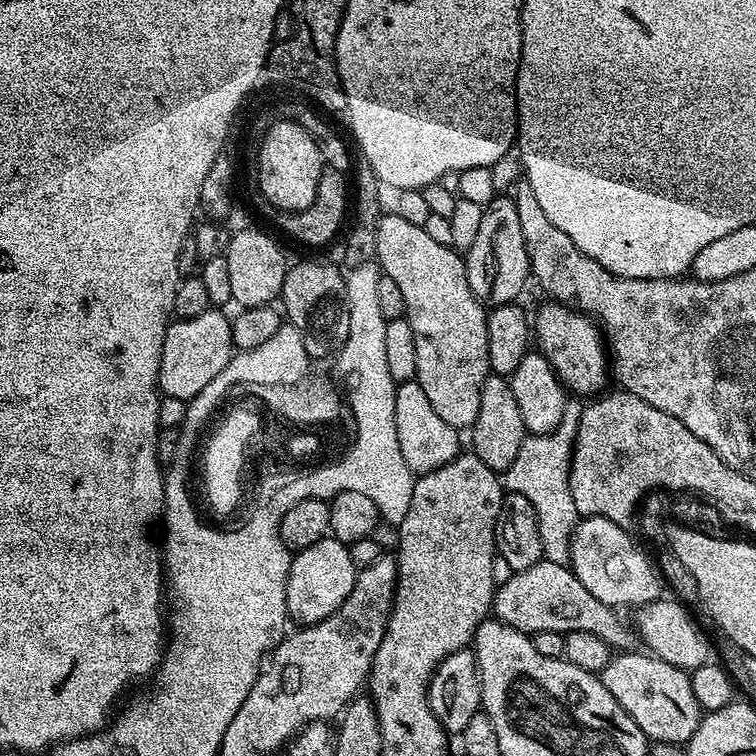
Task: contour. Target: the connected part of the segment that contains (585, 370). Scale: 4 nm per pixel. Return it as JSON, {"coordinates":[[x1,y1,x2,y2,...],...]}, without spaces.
{"coordinates":[[547,303,537,310,536,316,534,312,535,347,548,359,569,393,588,396,584,398,603,393,604,383,610,380,610,356,606,351,606,340,600,325,591,316,567,308,565,304]]}

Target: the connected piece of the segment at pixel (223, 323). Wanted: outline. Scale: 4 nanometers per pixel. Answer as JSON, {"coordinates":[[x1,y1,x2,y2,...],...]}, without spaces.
{"coordinates":[[209,310,198,314,198,318,186,318,185,320,176,318,169,323,160,351,159,391,164,396,182,398,186,402,195,401,196,395,204,392,206,386,210,386,210,382,214,382,214,378,218,378,218,374,222,374,225,366,232,361,234,355,232,322,227,315,224,317,220,312,223,311]]}

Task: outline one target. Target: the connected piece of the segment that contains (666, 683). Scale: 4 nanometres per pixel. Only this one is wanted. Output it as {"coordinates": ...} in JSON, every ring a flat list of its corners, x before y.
{"coordinates":[[624,650,613,655,612,660,599,673,600,681,618,698,618,704,638,722,638,726,647,734,649,741,656,744,675,744,677,746,687,745,688,740,698,730,702,709,698,698,694,698,694,686,692,677,687,671,670,662,660,660,654,654,644,650]]}

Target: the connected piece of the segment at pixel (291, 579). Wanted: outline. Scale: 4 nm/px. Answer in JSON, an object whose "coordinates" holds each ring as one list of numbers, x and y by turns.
{"coordinates":[[323,536,314,546,295,553,286,582,286,606,288,615,297,625,317,624,330,618,346,602,350,590,354,590,356,563,350,558,350,547,335,536]]}

